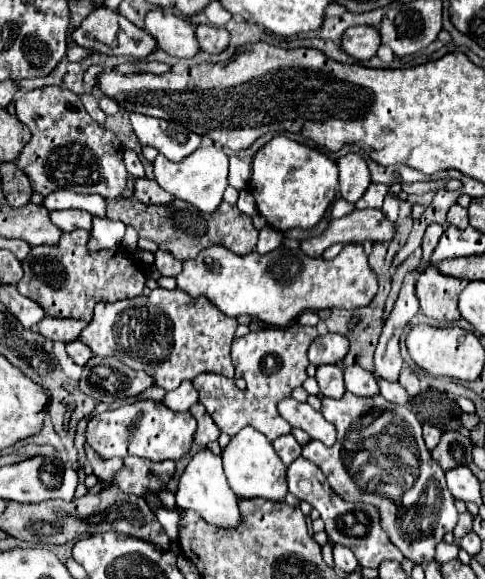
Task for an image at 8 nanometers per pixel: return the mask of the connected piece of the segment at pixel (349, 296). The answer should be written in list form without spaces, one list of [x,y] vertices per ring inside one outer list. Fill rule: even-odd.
[[[216,244],[202,250],[196,258],[184,260],[176,282],[192,298],[210,298],[226,316],[238,318],[248,314],[276,328],[290,326],[304,310],[368,306],[378,290],[376,276],[360,244],[346,244],[334,260],[324,260],[322,256],[310,258],[302,250],[290,248],[276,248],[268,254],[254,250],[238,256]]]

